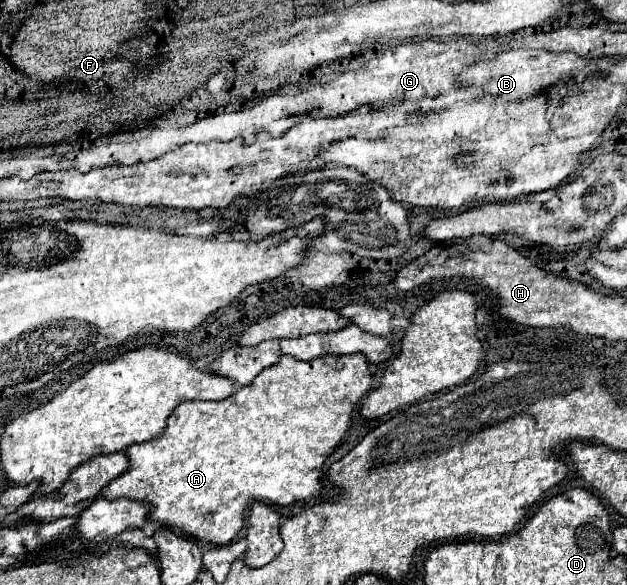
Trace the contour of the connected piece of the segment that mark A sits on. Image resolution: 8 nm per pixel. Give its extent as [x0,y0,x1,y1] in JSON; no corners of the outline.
[100,355,372,545]

